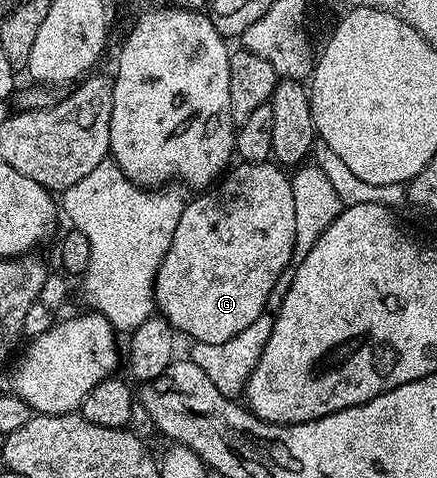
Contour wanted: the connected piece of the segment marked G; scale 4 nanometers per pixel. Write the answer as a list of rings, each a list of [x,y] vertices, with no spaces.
[[[269,161],[241,163],[238,166],[238,169],[230,168],[216,184],[198,192],[201,194],[194,201],[192,198],[186,204],[183,215],[179,215],[179,227],[175,227],[171,247],[157,272],[157,281],[153,284],[153,300],[160,316],[166,319],[178,334],[186,333],[187,336],[193,337],[194,342],[227,343],[227,339],[235,339],[235,335],[239,335],[239,331],[251,327],[251,323],[255,323],[255,319],[259,319],[259,315],[266,312],[269,296],[278,288],[277,280],[280,279],[281,272],[285,268],[287,268],[286,270],[290,268],[293,258],[293,248],[295,247],[295,195],[291,195],[290,176],[282,169],[282,166]]]

